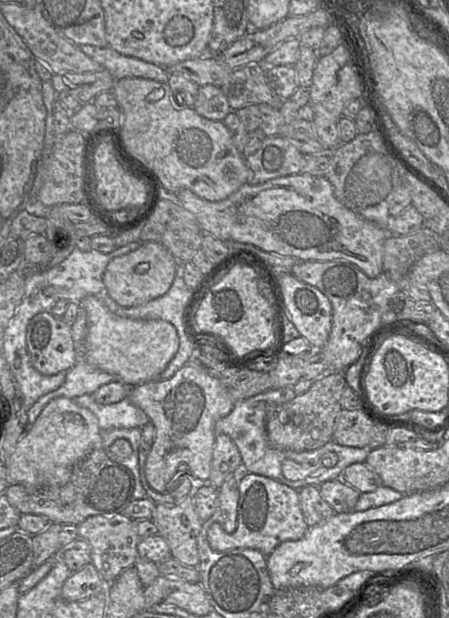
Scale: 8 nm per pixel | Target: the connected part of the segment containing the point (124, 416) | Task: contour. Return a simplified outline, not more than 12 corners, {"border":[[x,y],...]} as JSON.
{"border":[[92,394],[73,399],[96,415],[103,432],[142,428],[150,421],[129,397],[98,403]]}

